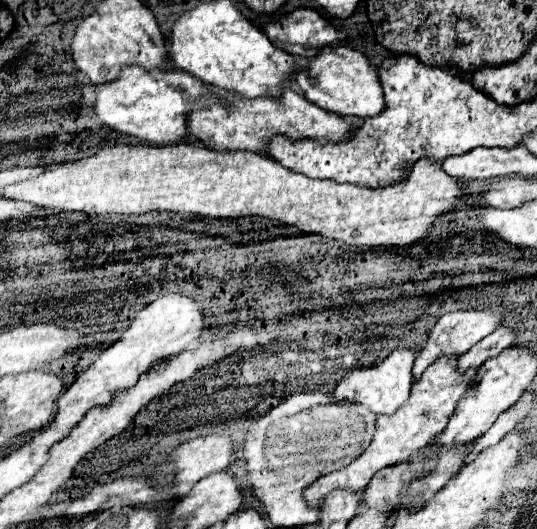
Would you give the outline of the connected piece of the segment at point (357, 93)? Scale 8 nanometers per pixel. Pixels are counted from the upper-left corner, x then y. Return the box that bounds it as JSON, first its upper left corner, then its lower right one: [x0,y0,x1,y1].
[294,46,384,118]

